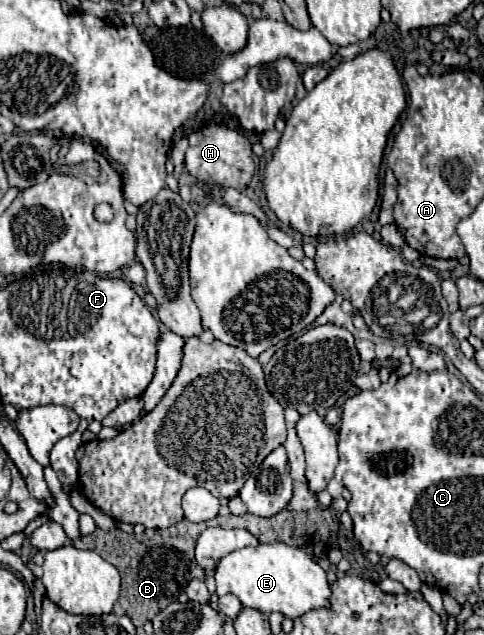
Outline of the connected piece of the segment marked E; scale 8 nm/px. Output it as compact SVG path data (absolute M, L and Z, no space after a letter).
M260 543L258 547L242 547L224 555L216 569L216 595L232 593L244 607L258 609L262 613L278 611L290 619L304 615L316 607L328 607L330 587L324 569L302 549L286 543Z

